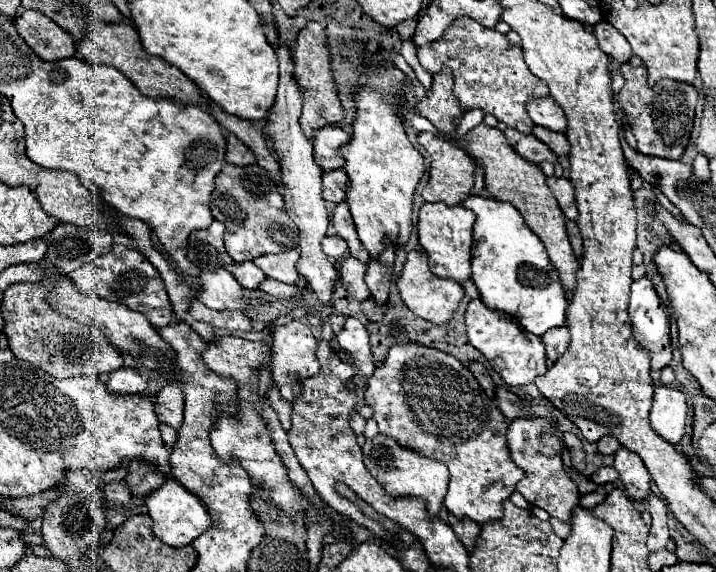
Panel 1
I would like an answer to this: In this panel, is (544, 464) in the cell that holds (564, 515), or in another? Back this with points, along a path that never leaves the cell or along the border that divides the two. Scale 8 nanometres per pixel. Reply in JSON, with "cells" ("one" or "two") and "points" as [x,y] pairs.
{"cells":"one","points":[[565,508],[558,492]]}

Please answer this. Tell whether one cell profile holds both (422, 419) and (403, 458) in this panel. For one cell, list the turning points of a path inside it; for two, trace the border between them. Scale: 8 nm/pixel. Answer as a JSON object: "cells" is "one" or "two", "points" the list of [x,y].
{"cells":"two","points":[[380,433],[386,433],[394,438],[394,440],[397,440],[398,444],[422,453],[424,456],[435,458],[448,467],[449,484],[443,504]]}

